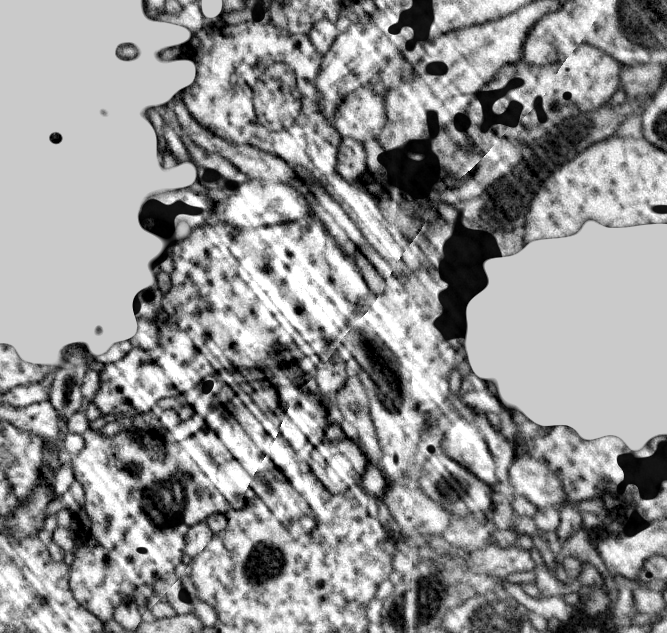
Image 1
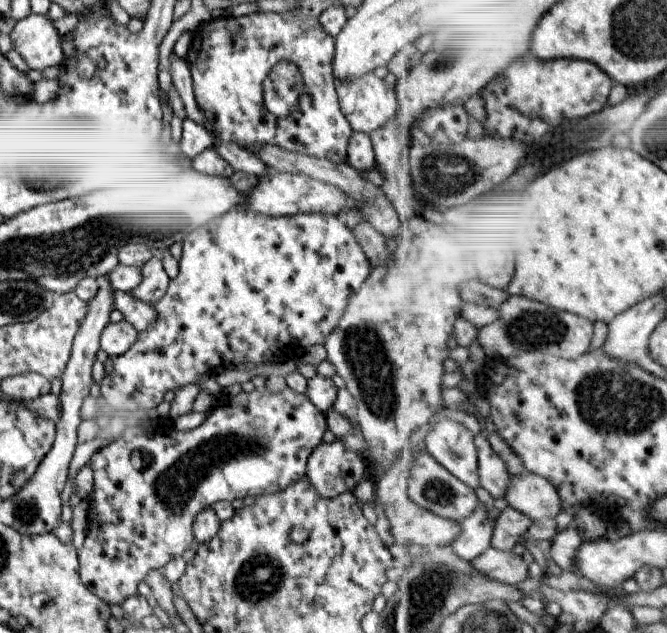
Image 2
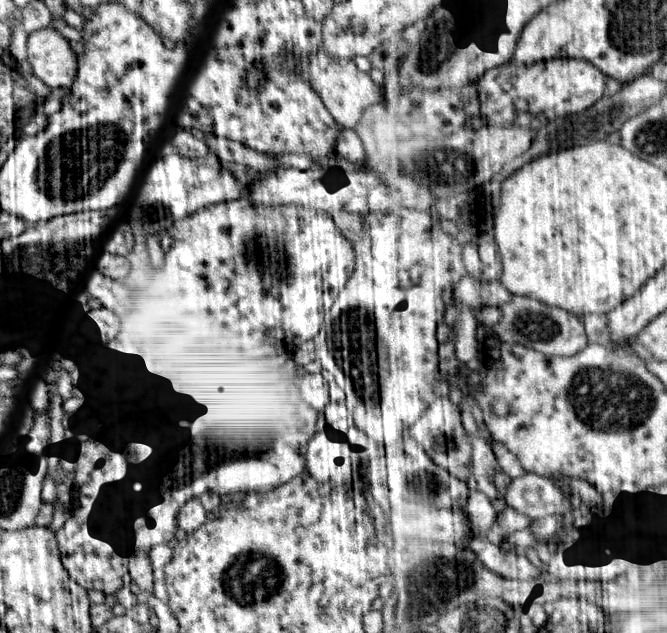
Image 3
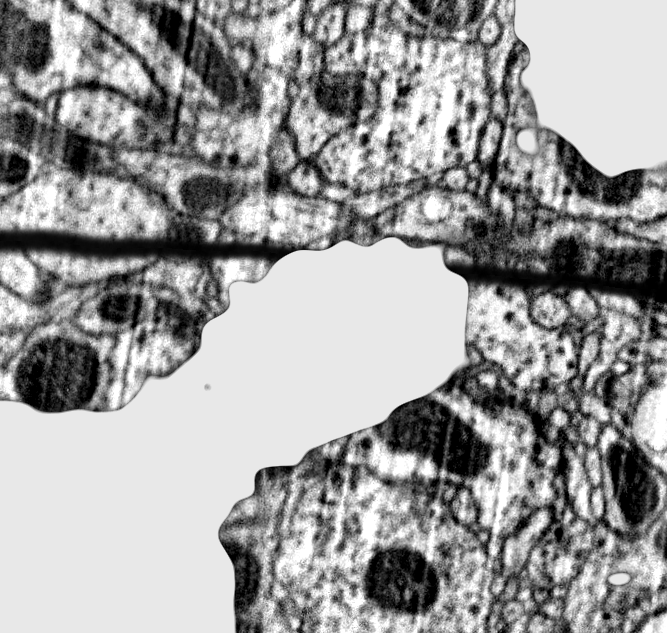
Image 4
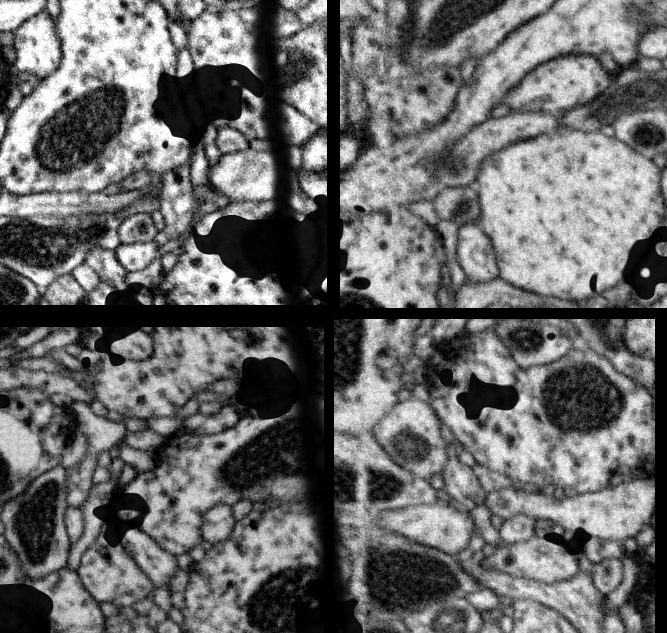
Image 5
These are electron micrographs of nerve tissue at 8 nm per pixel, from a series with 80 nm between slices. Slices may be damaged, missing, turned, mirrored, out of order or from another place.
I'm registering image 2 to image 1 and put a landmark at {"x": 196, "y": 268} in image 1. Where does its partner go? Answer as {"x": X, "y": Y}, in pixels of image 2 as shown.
{"x": 204, "y": 257}

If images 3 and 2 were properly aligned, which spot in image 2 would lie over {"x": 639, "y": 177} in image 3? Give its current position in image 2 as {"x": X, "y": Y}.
{"x": 644, "y": 180}

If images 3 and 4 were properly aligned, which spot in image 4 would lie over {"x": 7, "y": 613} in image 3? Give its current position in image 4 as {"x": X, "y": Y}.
{"x": 639, "y": 612}

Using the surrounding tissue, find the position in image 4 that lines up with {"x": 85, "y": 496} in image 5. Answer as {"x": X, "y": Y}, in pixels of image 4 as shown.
{"x": 589, "y": 468}

